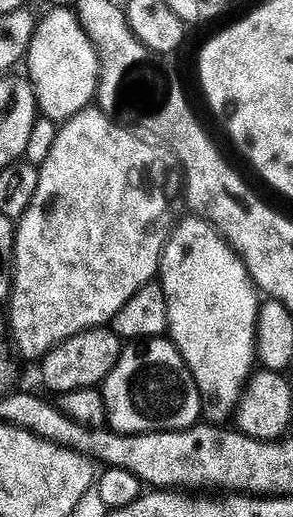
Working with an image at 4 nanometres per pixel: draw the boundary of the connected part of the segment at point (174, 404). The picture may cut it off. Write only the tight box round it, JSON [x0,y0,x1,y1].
[102,337,202,433]

